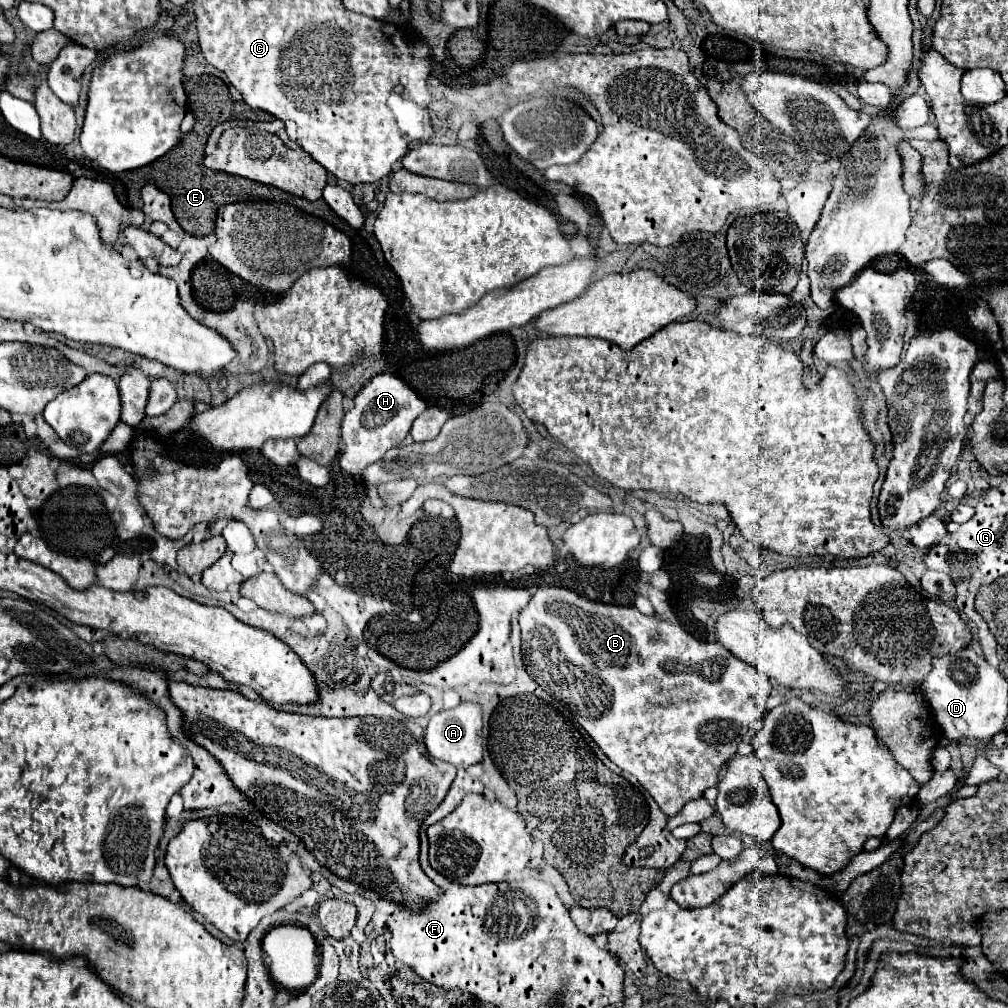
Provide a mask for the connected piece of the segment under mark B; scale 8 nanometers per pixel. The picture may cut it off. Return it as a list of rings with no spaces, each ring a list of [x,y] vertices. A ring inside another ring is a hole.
[[[541,587],[531,597],[529,605],[519,615],[521,625],[521,655],[527,673],[531,679],[543,687],[549,695],[557,697],[561,703],[565,703],[575,717],[575,721],[591,735],[591,739],[601,747],[601,751],[623,771],[637,777],[637,781],[651,793],[651,797],[659,803],[665,815],[675,815],[687,801],[697,799],[703,795],[707,787],[713,787],[719,781],[719,773],[723,765],[737,753],[737,745],[743,741],[745,733],[749,731],[749,725],[765,715],[765,701],[771,693],[769,677],[757,671],[755,667],[743,663],[735,655],[731,655],[721,643],[703,643],[695,639],[691,633],[687,633],[679,623],[669,623],[659,617],[643,615],[635,605],[609,605],[609,603],[597,603],[585,597],[579,597],[577,593],[561,587]]]

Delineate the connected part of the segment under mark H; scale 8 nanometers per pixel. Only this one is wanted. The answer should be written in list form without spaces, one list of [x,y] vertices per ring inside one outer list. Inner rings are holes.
[[[391,373],[375,375],[363,389],[355,395],[355,405],[345,413],[341,425],[341,437],[345,441],[345,451],[339,457],[339,465],[349,475],[361,475],[371,463],[381,461],[383,455],[397,447],[411,431],[413,421],[427,409],[427,403],[415,395],[401,379]]]

